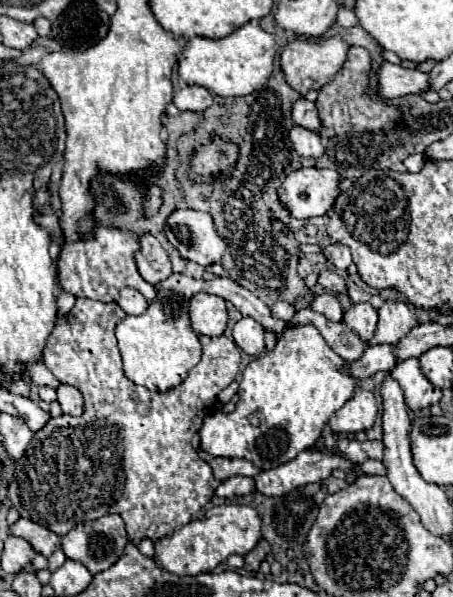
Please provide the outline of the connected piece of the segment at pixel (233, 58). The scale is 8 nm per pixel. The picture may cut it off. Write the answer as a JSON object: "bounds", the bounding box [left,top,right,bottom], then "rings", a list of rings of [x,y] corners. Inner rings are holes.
{"bounds":[178,23,274,97],"rings":[[[246,23],[224,39],[192,37],[182,51],[178,73],[188,85],[202,85],[220,97],[250,95],[250,91],[258,91],[258,87],[264,87],[266,79],[270,79],[270,71],[274,71],[274,55],[274,35],[264,31],[258,23]]]}

